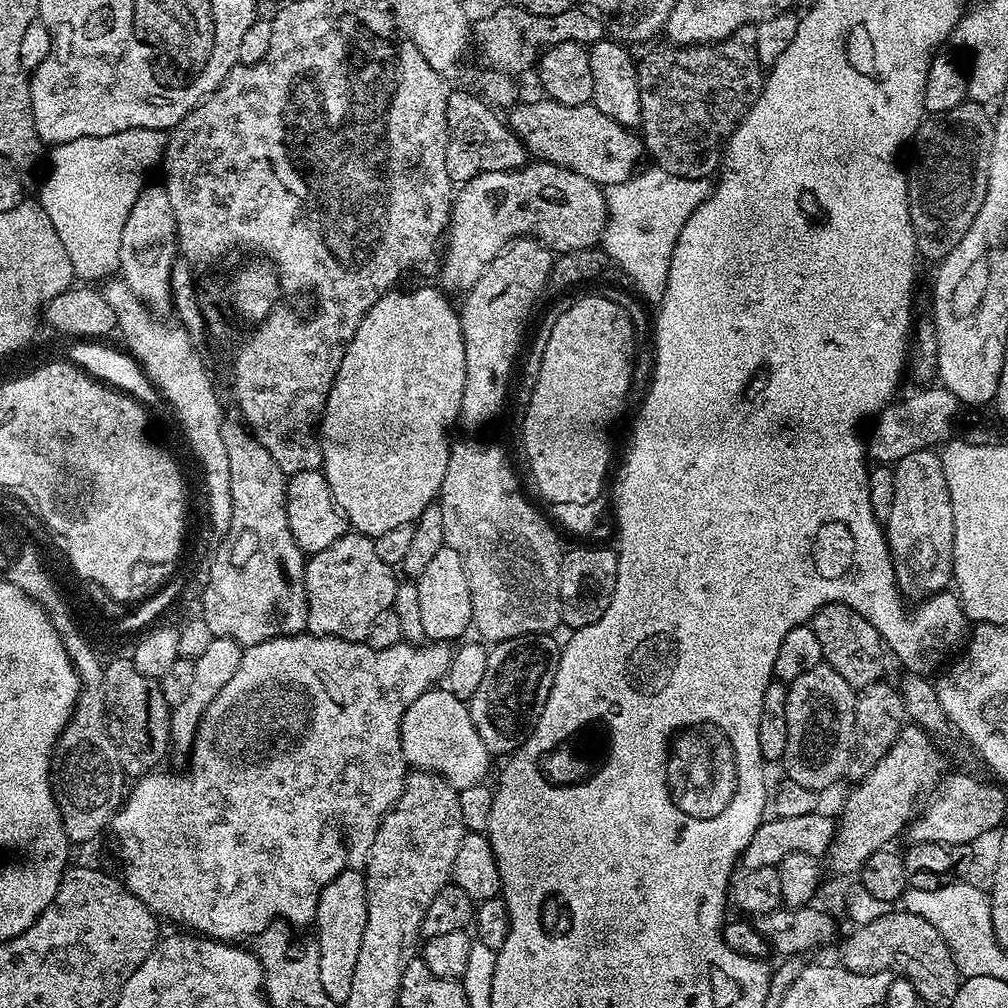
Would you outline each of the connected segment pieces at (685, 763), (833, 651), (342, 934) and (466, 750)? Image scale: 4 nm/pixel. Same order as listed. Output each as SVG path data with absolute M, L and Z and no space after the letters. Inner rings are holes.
M686 723L676 725L672 732L668 733L668 737L665 737L664 743L664 760L661 763L661 773L664 775L664 793L668 798L668 803L672 804L672 808L675 808L676 812L680 812L681 816L688 814L688 808L684 808L684 804L692 804L692 800L696 800L696 804L708 804L708 808L704 808L704 812L700 812L700 808L692 808L692 814L690 817L694 822L706 822L706 820L720 819L724 812L727 812L728 808L731 808L732 800L735 800L736 793L740 790L740 758L737 756L736 751L730 753L730 758L734 758L734 764L736 764L736 772L732 768L732 788L728 788L728 784L720 784L718 788L718 798L712 790L710 792L710 784L708 788L704 790L704 800L700 800L700 794L696 792L696 778L698 780L710 780L710 768L708 768L708 756L710 756L710 730L694 730L694 724Z
M828 604L813 614L810 626L818 637L818 646L822 646L823 663L838 670L853 689L863 690L884 676L885 642L862 614L850 610L845 604Z
M345 868L327 883L319 894L313 920L316 928L318 976L326 996L338 1006L342 1006L350 996L354 967L361 949L362 934L365 932L366 896L363 873Z
M440 686L428 689L404 709L400 719L400 748L407 765L440 775L457 790L483 783L491 759L473 726L468 704Z

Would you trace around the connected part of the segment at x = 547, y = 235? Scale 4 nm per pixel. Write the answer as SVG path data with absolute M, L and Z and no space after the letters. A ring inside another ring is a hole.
M528 162L519 171L477 174L472 180L463 183L452 201L446 235L442 240L444 261L440 264L441 282L439 283L445 289L472 288L474 282L478 282L482 270L490 266L492 259L506 245L521 238L535 238L556 254L597 247L601 243L604 227L608 221L608 207L604 201L604 193L605 189L601 185L590 182L590 178L582 174L574 174L557 164Z

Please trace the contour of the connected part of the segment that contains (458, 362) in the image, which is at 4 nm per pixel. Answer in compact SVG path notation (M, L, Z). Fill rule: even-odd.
M439 287L436 288L416 288L413 292L393 290L387 292L378 302L374 302L374 306L370 306L370 310L362 318L354 338L344 350L342 366L338 366L328 401L324 403L324 414L320 417L318 425L318 439L324 459L322 471L332 491L332 496L336 499L336 507L344 513L345 521L364 536L375 538L386 534L386 530L394 530L394 526L413 523L422 514L422 510L426 510L426 506L433 503L440 495L442 478L446 474L450 451L448 427L451 426L452 420L454 424L460 415L466 356L457 309L454 304L452 308L451 302L443 296L445 293Z

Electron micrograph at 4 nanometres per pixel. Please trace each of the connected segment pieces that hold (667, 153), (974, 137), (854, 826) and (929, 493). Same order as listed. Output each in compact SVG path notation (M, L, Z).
M755 27L740 28L717 43L667 46L637 63L638 90L642 102L639 127L644 128L642 144L647 155L649 152L656 159L653 160L655 167L678 178L691 180L706 180L717 175L724 146L732 136L732 131L752 109L753 97L764 88L766 72L759 60L755 36Z
M972 103L921 119L910 144L912 161L906 164L910 222L917 253L933 262L943 260L962 242L986 198L996 130L990 112L988 116L982 105Z
M907 723L902 727L897 740L886 752L884 758L876 764L866 778L849 791L842 806L844 807L843 816L842 818L840 816L837 836L826 855L826 864L828 862L834 871L857 873L866 858L878 851L883 851L891 845L888 843L909 827L917 815L920 796L924 793L924 795L931 793L948 770L946 760L936 745L938 744L935 739L925 729L915 723Z
M932 450L906 454L906 458L902 458L894 466L894 473L896 485L893 506L886 523L888 553L892 556L896 584L900 587L901 593L908 598L913 596L913 601L920 602L937 592L945 591L954 580L952 574L954 514L948 489L948 473L945 461Z

